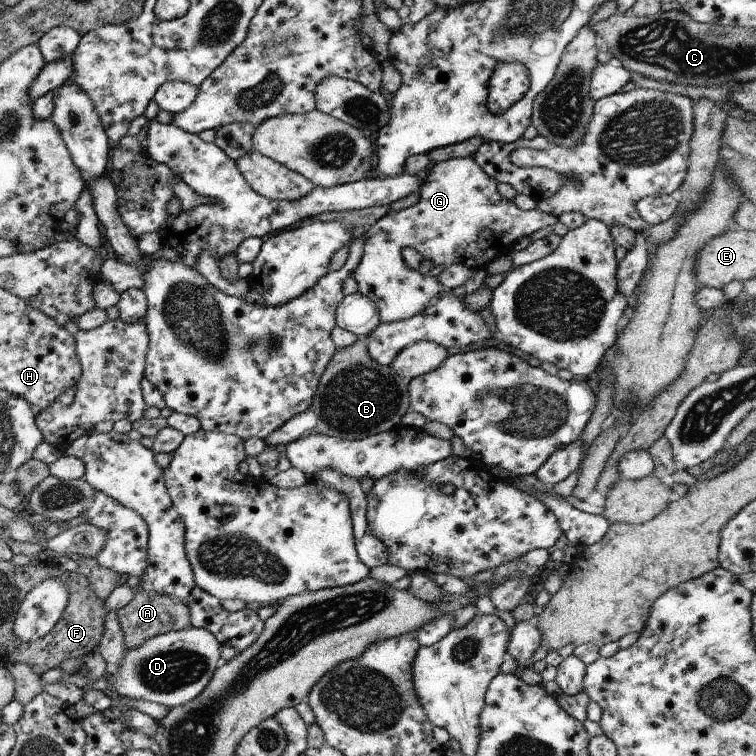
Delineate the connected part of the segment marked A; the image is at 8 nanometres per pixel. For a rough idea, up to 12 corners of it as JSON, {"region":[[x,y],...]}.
{"region":[[151,588],[115,612],[124,648],[190,626],[183,602]]}

